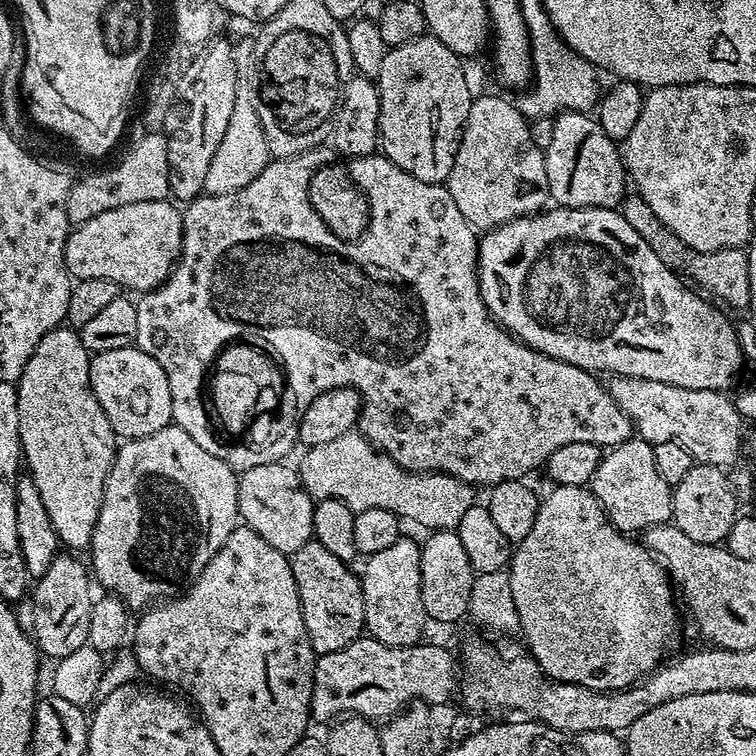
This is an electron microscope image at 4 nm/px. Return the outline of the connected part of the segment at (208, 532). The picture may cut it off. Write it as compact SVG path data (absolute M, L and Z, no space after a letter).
M169 426L146 438L124 440L117 447L92 535L91 575L97 585L119 596L129 609L147 609L153 602L179 596L195 584L210 558L222 550L226 538L238 527L239 515L236 469L198 446L186 430Z

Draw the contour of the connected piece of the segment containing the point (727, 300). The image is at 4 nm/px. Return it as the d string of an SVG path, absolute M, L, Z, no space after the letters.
M639 194L625 195L622 211L626 222L630 222L630 226L634 226L634 230L638 230L642 238L646 238L646 242L650 242L654 254L658 254L658 258L662 258L662 262L666 262L666 266L670 266L673 272L683 274L693 285L701 284L696 286L703 289L709 297L719 301L721 305L729 309L747 309L750 302L750 262L744 248L723 248L713 252L695 252L693 248L687 248L669 228L658 222L654 210L646 206L646 202Z

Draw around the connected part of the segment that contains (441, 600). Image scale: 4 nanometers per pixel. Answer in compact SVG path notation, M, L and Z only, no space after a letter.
M432 530L420 544L420 573L422 574L422 606L429 621L437 620L440 624L452 624L455 620L468 616L468 603L474 573L470 558L466 558L466 549L462 547L462 538L454 530Z

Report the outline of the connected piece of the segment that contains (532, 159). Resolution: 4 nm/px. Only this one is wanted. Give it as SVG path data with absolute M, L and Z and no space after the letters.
M480 95L473 99L470 114L464 123L464 133L460 136L458 154L454 158L454 166L446 181L450 198L454 198L458 210L462 210L462 218L466 218L466 222L470 222L473 228L477 230L496 228L500 224L523 216L534 216L549 207L544 149L534 146L534 138L530 138L528 126L529 121L518 112L511 99L503 100L500 96Z

